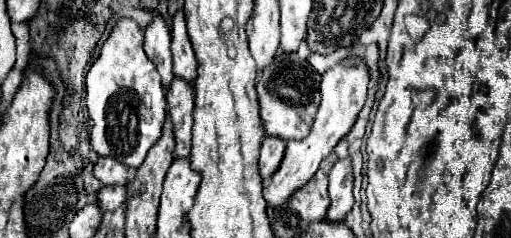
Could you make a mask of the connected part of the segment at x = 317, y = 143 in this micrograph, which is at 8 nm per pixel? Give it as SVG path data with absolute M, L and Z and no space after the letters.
M356 56L344 58L324 72L322 82L320 82L322 102L316 112L310 134L304 140L290 140L286 144L286 156L284 156L280 168L274 172L270 182L264 186L264 198L270 206L284 204L294 194L294 190L304 186L304 182L308 182L316 174L322 158L326 158L334 150L338 140L350 132L350 128L354 126L354 122L358 118L358 112L362 110L362 106L366 102L368 82L370 82L370 72L368 72L366 60L356 58Z

